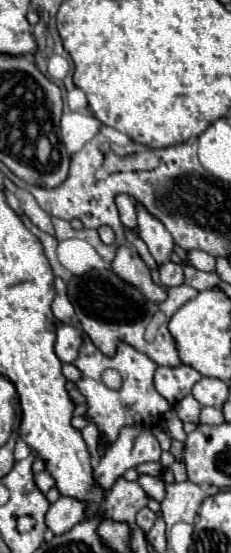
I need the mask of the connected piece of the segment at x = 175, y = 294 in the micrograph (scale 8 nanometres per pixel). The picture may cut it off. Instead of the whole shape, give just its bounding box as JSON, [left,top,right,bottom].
[67,270,197,366]

